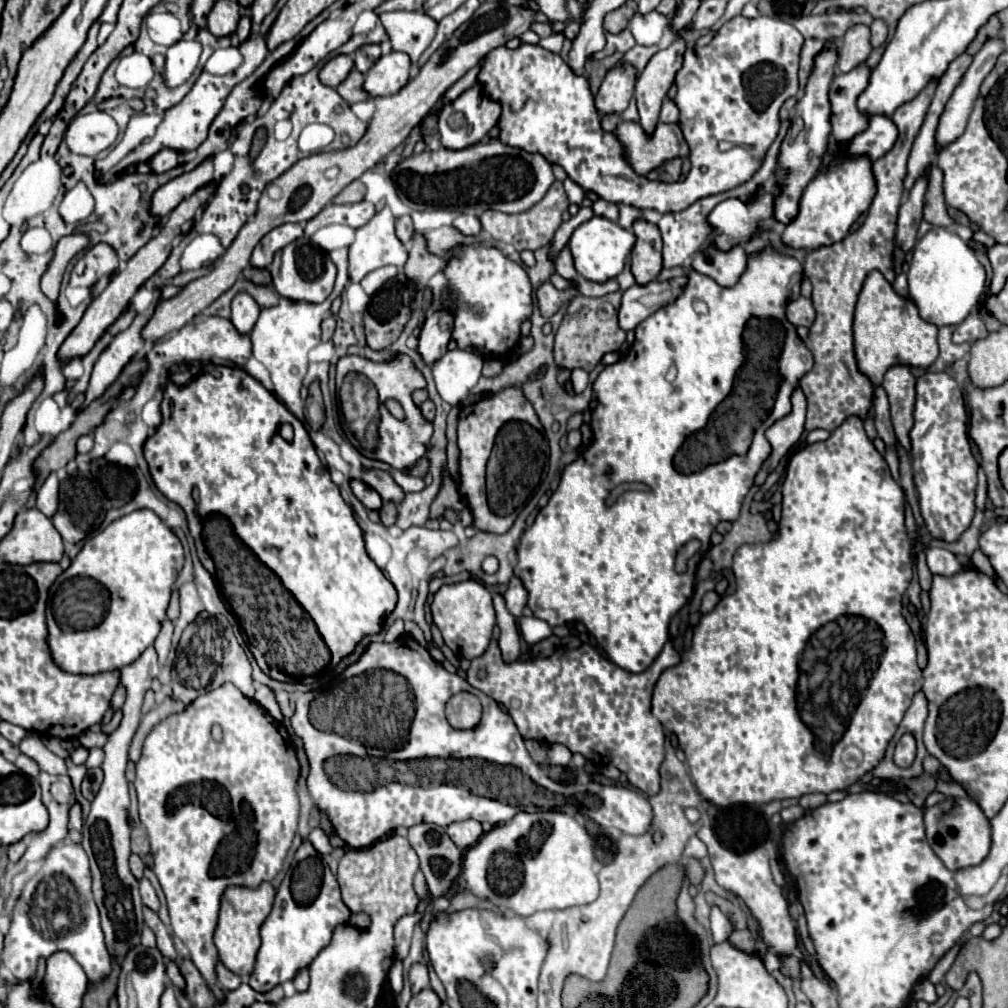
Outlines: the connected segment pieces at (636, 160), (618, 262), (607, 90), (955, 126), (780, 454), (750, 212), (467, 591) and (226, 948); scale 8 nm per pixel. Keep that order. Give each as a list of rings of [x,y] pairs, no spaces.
[[[620,122],[616,136],[626,146],[626,158],[640,176],[646,176],[672,158],[688,158],[688,144],[678,124],[658,124],[654,138],[646,138],[638,124]]]
[[[594,216],[574,230],[574,234],[568,242],[568,248],[572,252],[574,266],[580,272],[580,276],[584,276],[586,280],[604,284],[606,280],[616,278],[624,270],[626,258],[628,258],[634,242],[636,242],[636,236],[630,230],[624,230],[616,222],[610,222],[606,218]]]
[[[628,64],[616,66],[616,72],[608,70],[594,98],[598,114],[602,116],[624,112],[634,94],[634,84],[636,84],[636,70],[632,66]]]
[[[996,36],[996,38],[990,38],[984,42],[984,46],[980,48],[980,52],[974,56],[974,62],[970,64],[970,68],[966,70],[966,74],[962,76],[960,84],[956,86],[956,90],[952,92],[950,100],[946,102],[946,108],[940,116],[940,122],[938,122],[938,130],[936,130],[936,152],[944,150],[946,146],[950,146],[954,140],[958,140],[962,136],[962,132],[966,130],[966,124],[968,124],[968,116],[974,108],[974,100],[978,98],[978,90],[980,90],[980,84],[984,82],[984,78],[990,74],[990,70],[994,68],[996,64],[996,58],[1004,52],[1004,40],[1002,36]]]
[[[796,388],[790,402],[792,402],[790,414],[786,414],[784,418],[774,422],[766,430],[766,438],[772,446],[772,452],[764,460],[762,470],[756,474],[756,484],[758,486],[764,484],[766,476],[772,472],[772,468],[778,466],[778,462],[788,454],[788,450],[800,440],[800,436],[804,432],[804,418],[806,418],[806,396],[804,396],[804,392],[800,388]]]
[[[774,186],[770,192],[760,190],[758,198],[754,198],[750,206],[738,202],[736,198],[720,202],[710,214],[710,224],[720,232],[714,234],[712,244],[720,250],[730,250],[730,246],[746,242],[758,230],[768,230],[774,224],[772,210],[776,196],[778,186]]]
[[[466,580],[450,586],[442,586],[430,604],[432,620],[442,632],[442,638],[446,646],[458,656],[458,658],[478,658],[488,650],[488,644],[492,640],[494,630],[494,606],[492,606],[492,594],[486,590],[484,584],[478,580]]]
[[[264,882],[260,888],[240,888],[230,886],[222,896],[222,908],[220,908],[220,920],[214,932],[214,944],[220,954],[220,962],[240,978],[248,978],[254,970],[256,954],[260,948],[260,926],[266,920],[266,916],[272,910],[274,902],[274,888],[272,884]]]

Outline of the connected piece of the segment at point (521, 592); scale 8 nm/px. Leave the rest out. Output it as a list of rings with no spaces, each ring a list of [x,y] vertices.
[[[512,576],[508,582],[508,590],[504,592],[504,600],[506,600],[506,608],[508,612],[518,620],[522,616],[522,610],[526,606],[526,590],[522,586],[522,582]]]

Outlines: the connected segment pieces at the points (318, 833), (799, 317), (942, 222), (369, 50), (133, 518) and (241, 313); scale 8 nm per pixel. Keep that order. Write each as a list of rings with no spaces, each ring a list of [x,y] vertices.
[[[314,828],[308,836],[308,842],[320,852],[320,854],[330,854],[332,852],[332,846],[328,842],[328,836],[322,832],[322,828]]]
[[[800,296],[798,300],[790,302],[786,308],[786,316],[794,326],[810,326],[814,322],[814,306],[812,300]]]
[[[936,164],[930,168],[928,190],[924,198],[924,220],[930,222],[932,226],[944,226],[944,228],[954,224],[954,220],[946,212],[946,202],[942,192],[942,170]]]
[[[366,44],[366,46],[360,46],[356,52],[354,52],[354,64],[356,64],[356,70],[360,70],[362,74],[366,74],[370,70],[370,66],[380,58],[380,46],[378,44]]]
[[[134,510],[114,520],[104,532],[88,540],[80,554],[72,560],[70,568],[62,572],[50,590],[52,614],[56,626],[60,628],[48,630],[48,642],[56,664],[72,674],[98,674],[118,670],[134,662],[142,650],[154,644],[160,626],[166,620],[172,584],[176,582],[182,564],[182,542],[152,510]]]
[[[238,294],[232,300],[232,318],[230,320],[240,334],[246,336],[252,332],[256,320],[258,320],[258,314],[260,314],[260,308],[248,294]]]

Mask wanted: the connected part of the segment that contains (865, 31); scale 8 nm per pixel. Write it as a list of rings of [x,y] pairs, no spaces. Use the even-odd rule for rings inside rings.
[[[856,24],[852,28],[848,28],[848,32],[844,34],[844,44],[838,56],[838,70],[840,72],[848,72],[854,66],[862,64],[868,60],[872,52],[872,44],[870,44],[870,28],[864,24]]]

